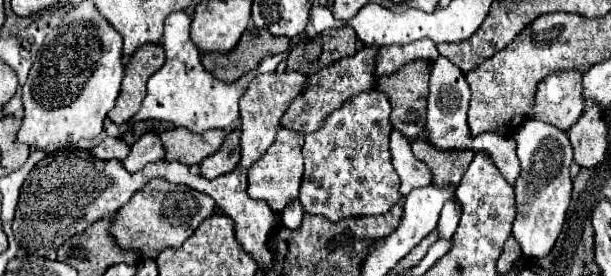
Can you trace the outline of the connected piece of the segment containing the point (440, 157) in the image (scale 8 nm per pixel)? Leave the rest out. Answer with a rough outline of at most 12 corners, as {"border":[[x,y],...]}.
{"border":[[426,139],[412,141],[416,159],[436,185],[458,185],[472,151],[442,151]]}

